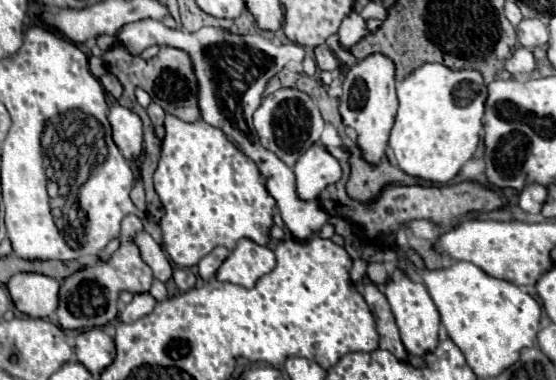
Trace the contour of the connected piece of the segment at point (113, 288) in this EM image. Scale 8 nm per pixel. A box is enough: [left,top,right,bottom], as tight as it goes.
[57,215,153,331]

